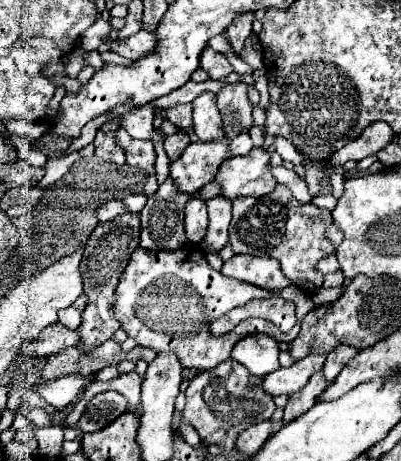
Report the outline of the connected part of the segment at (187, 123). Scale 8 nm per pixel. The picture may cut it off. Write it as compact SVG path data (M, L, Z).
M184 103L184 105L174 105L166 111L166 117L170 123L174 123L180 129L190 129L192 127L192 105Z

